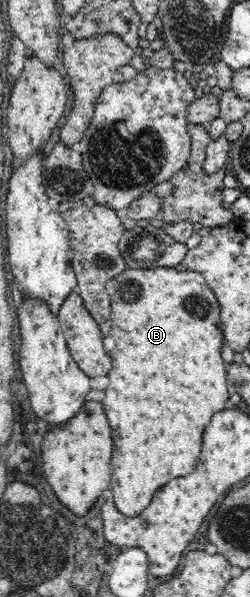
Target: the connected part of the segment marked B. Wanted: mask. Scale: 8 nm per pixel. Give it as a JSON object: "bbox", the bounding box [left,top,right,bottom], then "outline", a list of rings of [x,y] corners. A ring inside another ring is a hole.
{"bbox":[103,267,229,518],"outline":[[[174,267],[149,269],[127,268],[106,285],[111,301],[113,327],[121,331],[113,335],[115,349],[111,351],[113,367],[109,387],[105,389],[103,409],[107,413],[113,435],[113,475],[111,491],[114,503],[123,516],[134,518],[150,504],[155,491],[179,475],[189,475],[201,453],[201,437],[211,417],[225,409],[229,389],[225,381],[222,358],[224,335],[221,327],[221,307],[217,297],[198,271]],[[129,287],[137,289],[137,297],[129,297]]]}

